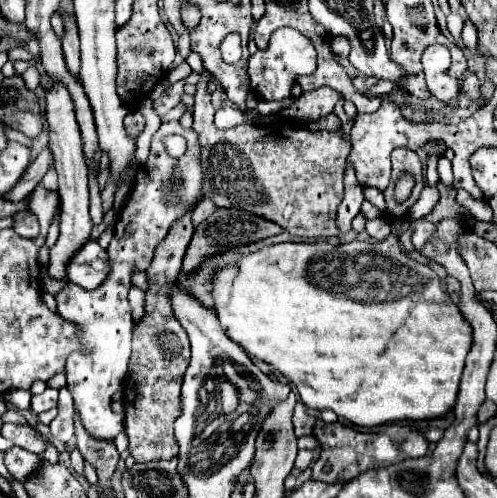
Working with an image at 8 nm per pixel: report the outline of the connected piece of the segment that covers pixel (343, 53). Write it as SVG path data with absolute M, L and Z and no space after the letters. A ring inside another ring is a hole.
M342 36L334 38L334 40L332 40L332 50L334 50L336 56L348 58L348 52L350 52L350 42L348 42L348 38L342 38Z

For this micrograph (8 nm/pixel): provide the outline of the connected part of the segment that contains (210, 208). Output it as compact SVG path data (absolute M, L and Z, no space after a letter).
M200 200L200 204L194 208L194 212L192 212L192 222L194 222L194 226L198 226L200 222L204 222L214 210L216 210L218 206L212 202L212 200Z

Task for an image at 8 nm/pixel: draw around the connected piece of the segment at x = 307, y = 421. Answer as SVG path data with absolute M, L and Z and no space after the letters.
M298 402L296 404L296 410L294 410L294 434L296 434L296 438L306 436L306 434L312 434L314 422L316 420L306 414L306 406L302 402Z

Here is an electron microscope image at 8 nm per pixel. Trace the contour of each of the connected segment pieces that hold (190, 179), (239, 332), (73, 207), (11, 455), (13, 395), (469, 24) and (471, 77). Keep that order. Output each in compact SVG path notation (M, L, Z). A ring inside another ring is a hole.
M178 120L164 122L162 134L154 136L154 144L150 146L148 160L138 168L138 174L134 178L130 196L122 210L118 210L116 224L114 224L114 238L108 246L110 256L110 276L106 282L86 292L78 284L68 282L58 294L58 314L74 324L78 324L80 340L84 346L88 346L90 354L70 354L66 362L66 378L68 378L68 390L74 398L74 406L78 412L78 418L88 430L92 438L98 440L114 440L118 432L124 430L124 416L114 414L110 408L112 396L124 386L128 378L128 362L130 362L130 340L132 340L132 308L128 304L128 290L132 286L132 272L140 270L146 272L154 258L154 250L166 238L170 232L170 226L182 214L198 204L198 194L202 194L202 168L200 168L200 142L196 130L184 130ZM170 134L178 134L186 138L186 152L180 158L172 158L166 152L164 138Z
M390 234L382 242L360 242L354 240L350 244L338 244L330 246L328 242L288 242L288 244L276 244L276 246L266 246L254 254L242 256L238 264L228 266L220 270L214 278L214 302L216 302L216 314L220 318L222 330L242 346L248 354L256 356L264 364L270 364L278 368L290 384L298 388L298 394L302 402L308 408L318 408L318 410L334 410L338 416L346 418L354 426L360 428L376 428L394 420L434 420L434 418L444 418L450 410L454 410L456 396L458 396L458 384L460 376L464 370L464 360L466 354L472 346L472 326L470 322L462 316L460 308L450 300L450 294L446 292L444 282L438 278L438 274L426 266L404 254L396 234Z
M54 82L54 88L46 94L46 120L50 124L50 148L56 158L56 172L60 178L60 236L56 244L50 250L50 262L48 262L48 274L52 280L66 280L66 262L70 262L72 254L78 252L90 238L92 232L92 220L88 214L88 172L86 172L86 160L82 152L82 138L80 128L74 116L74 104L70 94L66 94L66 88L60 82Z
M18 446L6 452L6 468L18 482L26 482L26 476L30 476L30 474L34 474L34 470L38 470L38 462L42 462L42 458L38 454L32 454Z
M10 390L10 392L4 394L4 398L6 398L6 402L8 402L12 408L16 408L16 410L26 410L26 408L30 408L30 398L32 398L32 394L30 394L30 390Z
M470 18L464 20L464 28L462 28L462 38L464 44L470 52L476 52L476 30L474 30L474 22Z
M468 72L468 74L466 74L466 78L464 78L462 83L462 89L474 102L480 100L480 82L478 82L478 78L476 78L474 72Z

